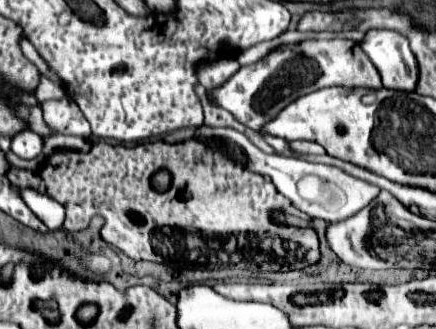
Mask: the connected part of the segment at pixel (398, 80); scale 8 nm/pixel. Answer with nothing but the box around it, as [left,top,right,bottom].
[360,29,418,91]

